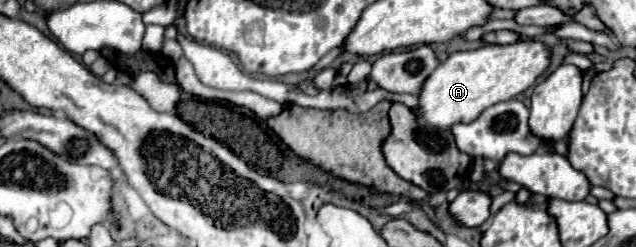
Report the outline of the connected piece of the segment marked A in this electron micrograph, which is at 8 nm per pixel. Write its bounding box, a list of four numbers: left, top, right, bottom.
[417,42,549,128]

